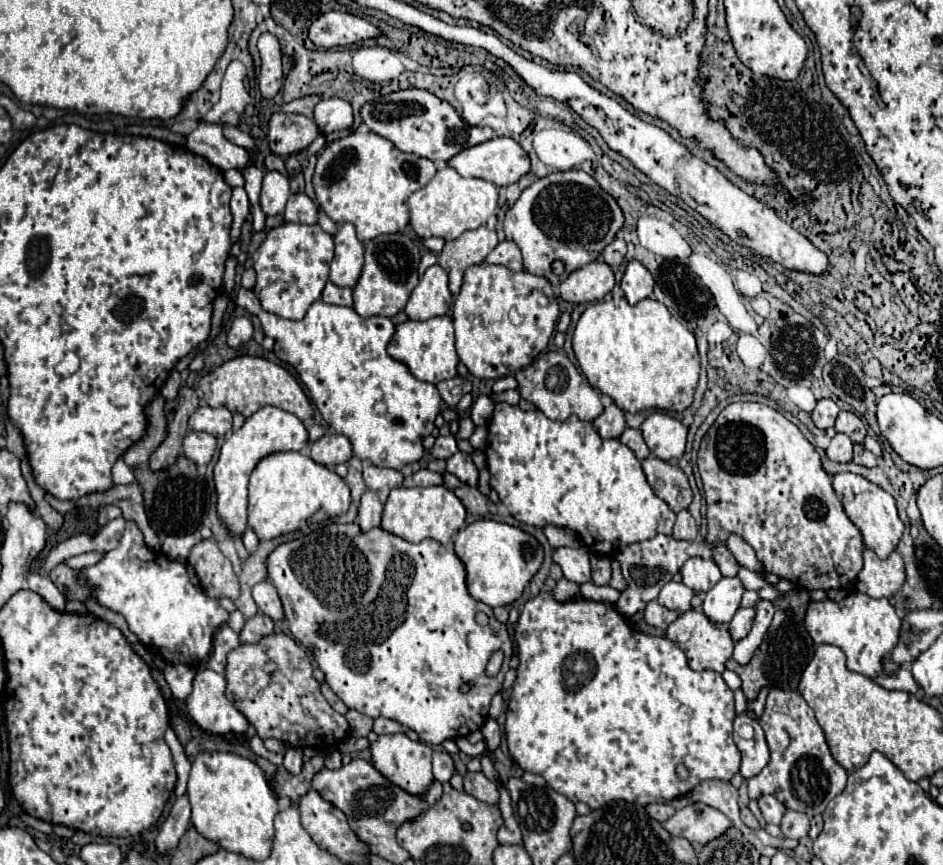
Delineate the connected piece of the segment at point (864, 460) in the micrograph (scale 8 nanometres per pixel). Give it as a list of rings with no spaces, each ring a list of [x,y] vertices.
[[[860,443],[854,445],[854,459],[852,461],[858,465],[864,465],[864,467],[876,467],[878,465],[878,459],[870,451],[866,451]]]

